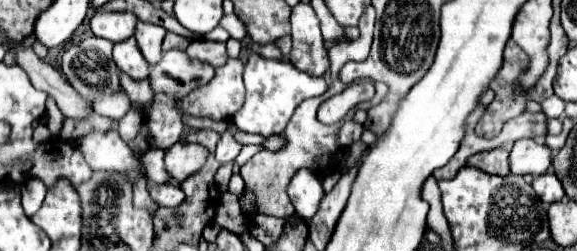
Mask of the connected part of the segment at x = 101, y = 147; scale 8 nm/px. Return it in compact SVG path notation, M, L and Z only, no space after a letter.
M115 129L109 131L109 135L107 133L87 135L77 143L77 147L83 151L93 171L111 171L125 175L133 187L135 207L149 211L149 215L155 215L159 205L149 195L149 181L139 171L139 159L129 149L129 145L123 143Z

